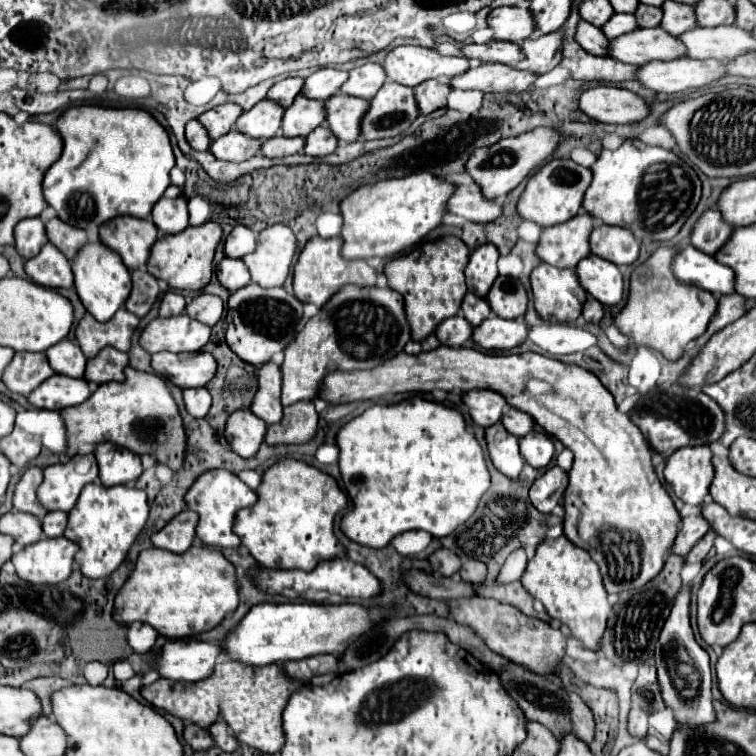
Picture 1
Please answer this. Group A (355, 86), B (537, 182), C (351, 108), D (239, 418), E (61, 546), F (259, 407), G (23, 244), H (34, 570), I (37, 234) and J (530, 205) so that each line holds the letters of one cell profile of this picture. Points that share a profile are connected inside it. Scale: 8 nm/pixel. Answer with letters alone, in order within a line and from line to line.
A
B J
C
D
E H
F
G I

